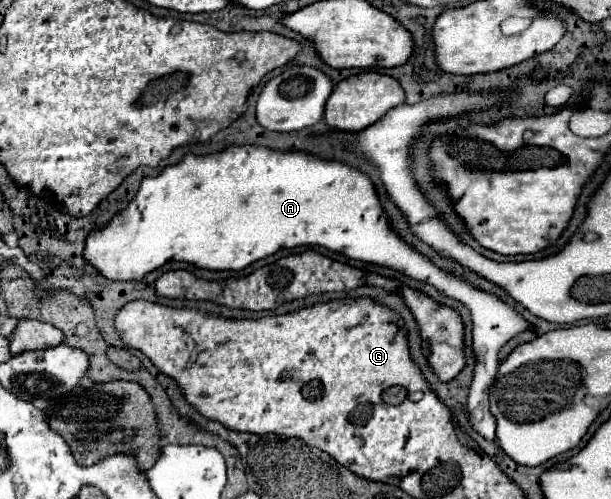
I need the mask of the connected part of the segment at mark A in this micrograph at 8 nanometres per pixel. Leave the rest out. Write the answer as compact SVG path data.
M230 147L220 153L196 157L186 155L178 165L162 169L156 177L144 177L138 193L106 227L92 231L84 245L84 261L110 281L138 281L168 261L184 261L208 271L242 271L250 263L274 255L278 249L294 249L302 245L320 245L342 253L348 259L380 265L404 273L410 279L436 287L442 295L460 301L472 317L472 351L476 355L472 383L466 401L470 425L488 441L494 439L496 421L488 411L488 387L498 371L498 351L516 333L528 327L526 321L498 297L474 289L466 281L452 277L432 265L430 259L410 249L388 225L372 181L338 161L322 161L308 153L272 151L268 147Z

